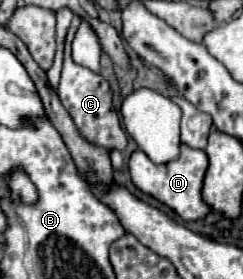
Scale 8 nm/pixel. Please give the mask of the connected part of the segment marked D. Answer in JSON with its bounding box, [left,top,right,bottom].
[128,145,212,221]

